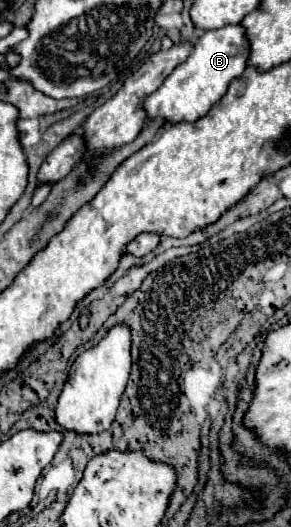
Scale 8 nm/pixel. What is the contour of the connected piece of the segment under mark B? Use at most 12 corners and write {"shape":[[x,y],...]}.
{"shape":[[242,24],[206,30],[146,98],[166,124],[202,118],[248,66]]}

